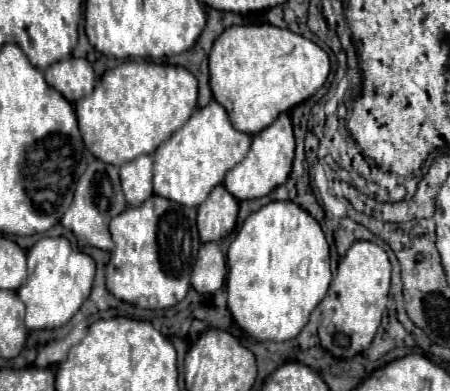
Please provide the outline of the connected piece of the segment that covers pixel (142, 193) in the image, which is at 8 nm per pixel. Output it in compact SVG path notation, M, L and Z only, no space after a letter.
M139 156L119 170L121 188L129 206L139 206L153 196L153 158Z

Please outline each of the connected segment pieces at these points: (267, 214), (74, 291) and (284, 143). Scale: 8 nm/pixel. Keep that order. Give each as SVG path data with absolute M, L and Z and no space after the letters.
M269 202L261 210L253 212L241 230L237 232L235 240L227 252L227 306L235 318L235 322L255 340L275 340L283 342L299 334L299 330L307 324L309 314L315 306L325 298L331 282L331 268L329 268L329 244L319 226L319 222L303 210L295 202Z
M63 236L41 238L27 252L27 282L17 292L27 308L25 326L29 330L63 326L89 298L93 276L95 276L95 260L89 254L81 250L73 250L69 240Z
M283 112L283 114L277 116L277 120L271 126L267 126L263 132L253 136L251 150L247 152L247 156L235 168L231 168L227 172L225 186L237 200L261 198L261 196L269 194L273 188L277 188L279 184L283 184L287 180L287 176L291 172L293 156L295 156L293 124L291 124L291 118L287 116L287 112Z

